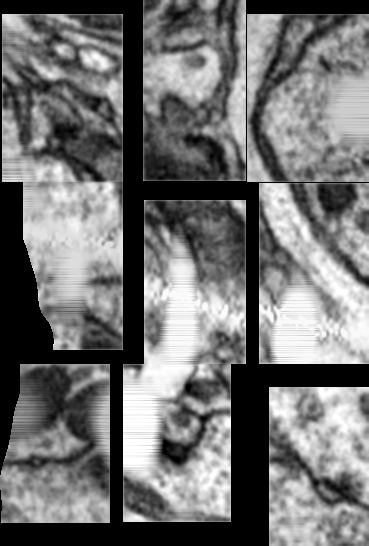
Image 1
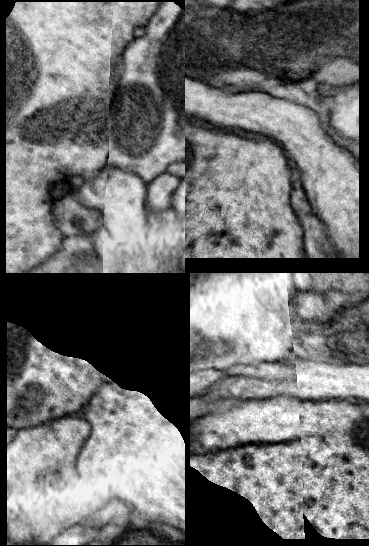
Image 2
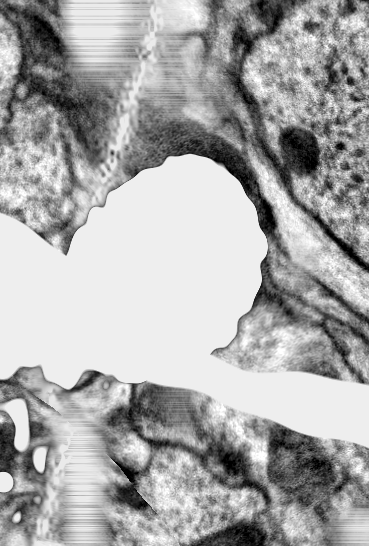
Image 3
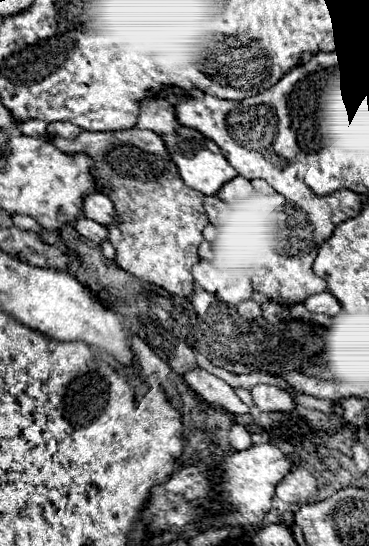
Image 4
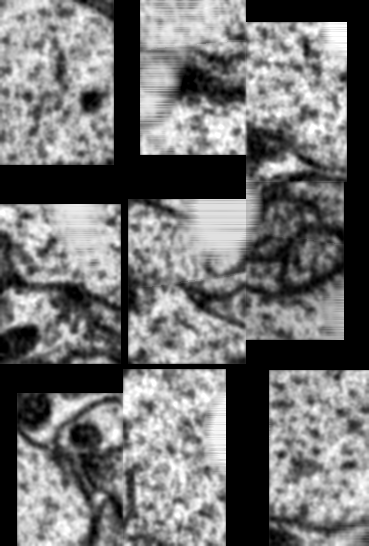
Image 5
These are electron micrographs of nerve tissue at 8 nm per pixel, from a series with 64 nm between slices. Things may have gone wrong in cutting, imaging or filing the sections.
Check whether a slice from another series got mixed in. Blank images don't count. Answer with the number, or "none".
5

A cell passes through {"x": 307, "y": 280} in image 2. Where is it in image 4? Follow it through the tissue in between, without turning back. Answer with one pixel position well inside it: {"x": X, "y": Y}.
{"x": 98, "y": 207}

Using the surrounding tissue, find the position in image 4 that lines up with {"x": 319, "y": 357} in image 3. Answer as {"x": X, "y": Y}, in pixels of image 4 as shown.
{"x": 5, "y": 185}

